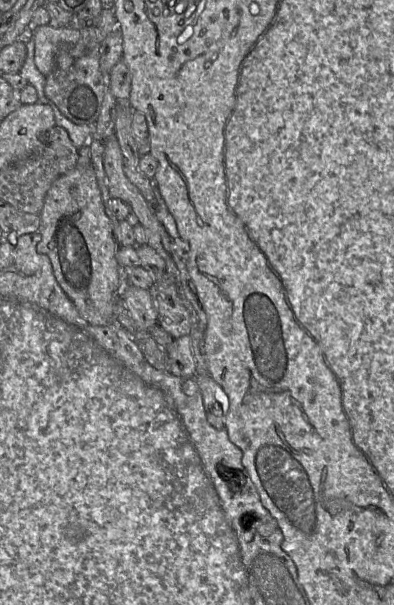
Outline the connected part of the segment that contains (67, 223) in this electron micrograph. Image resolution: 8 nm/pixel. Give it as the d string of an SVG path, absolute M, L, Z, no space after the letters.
M92 165L75 167L52 183L40 213L38 232L42 238L37 244L37 253L49 257L58 284L77 308L81 317L89 324L96 326L105 326L114 322L115 307L125 284L124 268L117 260L118 241L114 234L113 222L105 212L101 191Z

